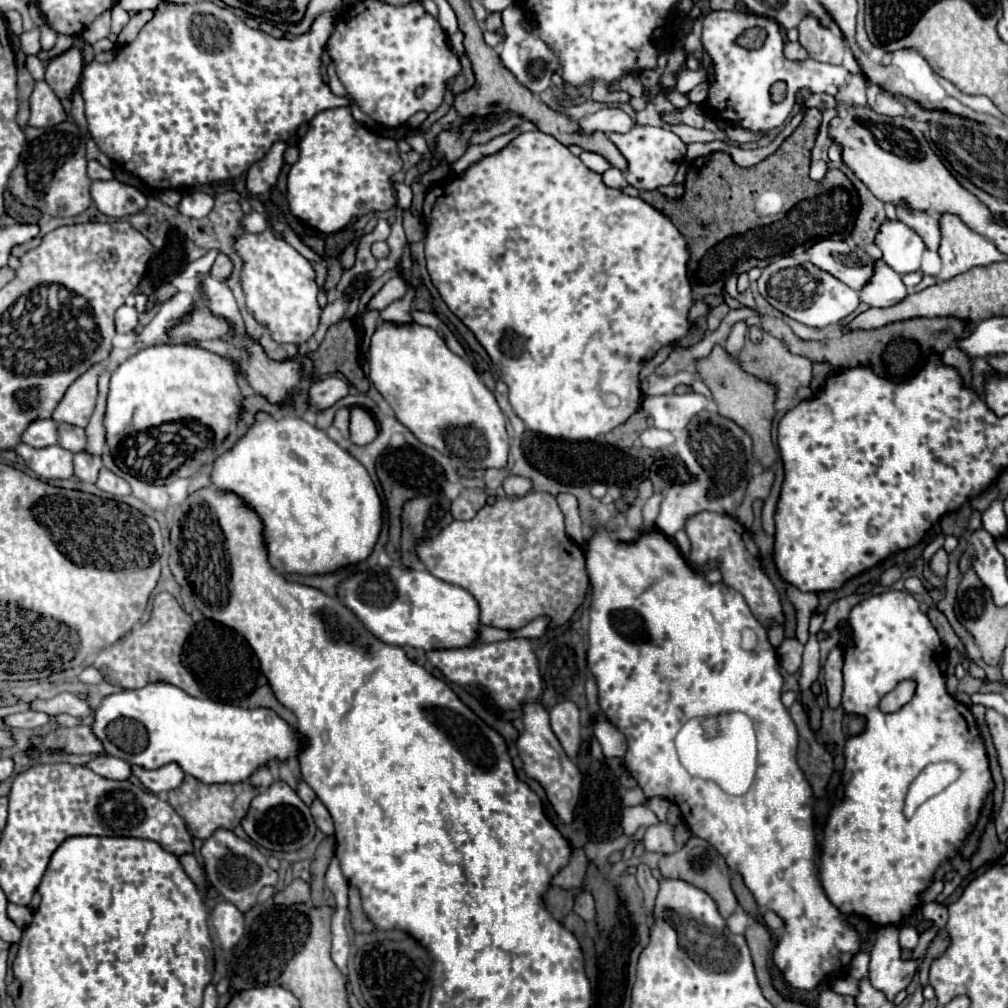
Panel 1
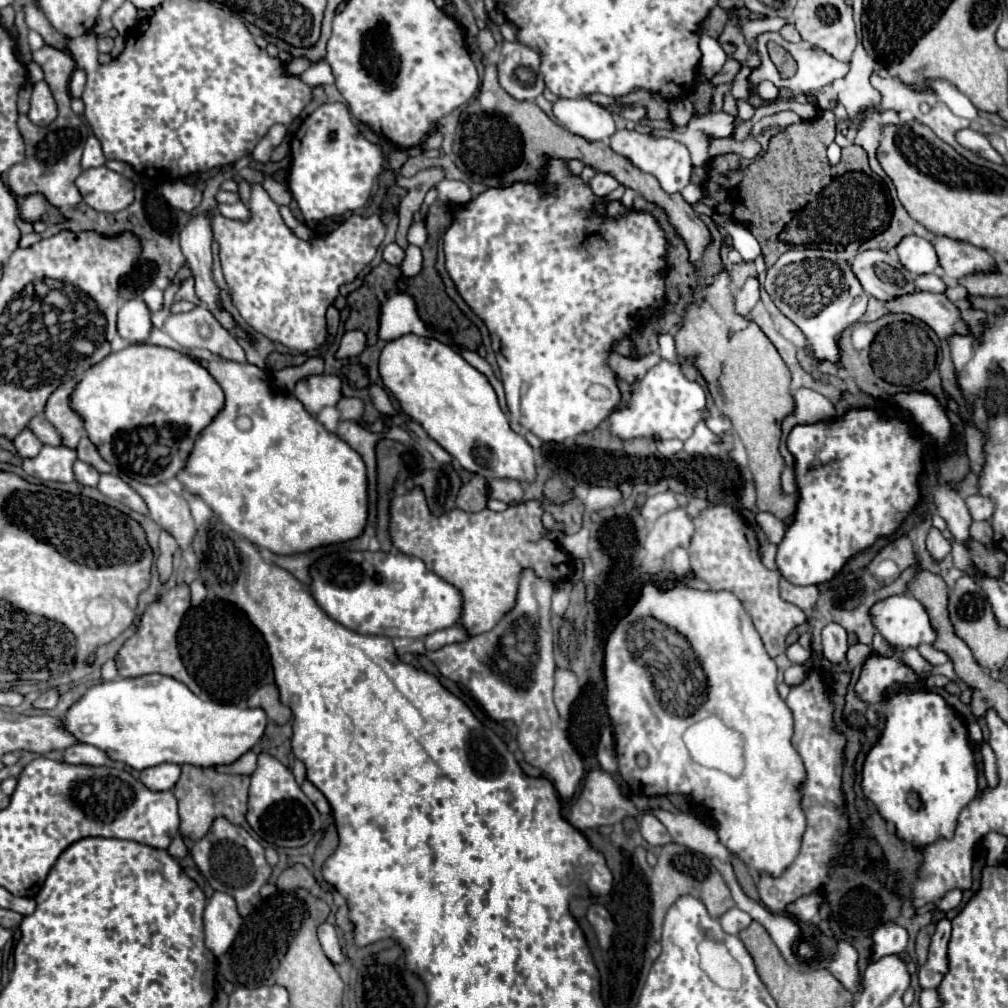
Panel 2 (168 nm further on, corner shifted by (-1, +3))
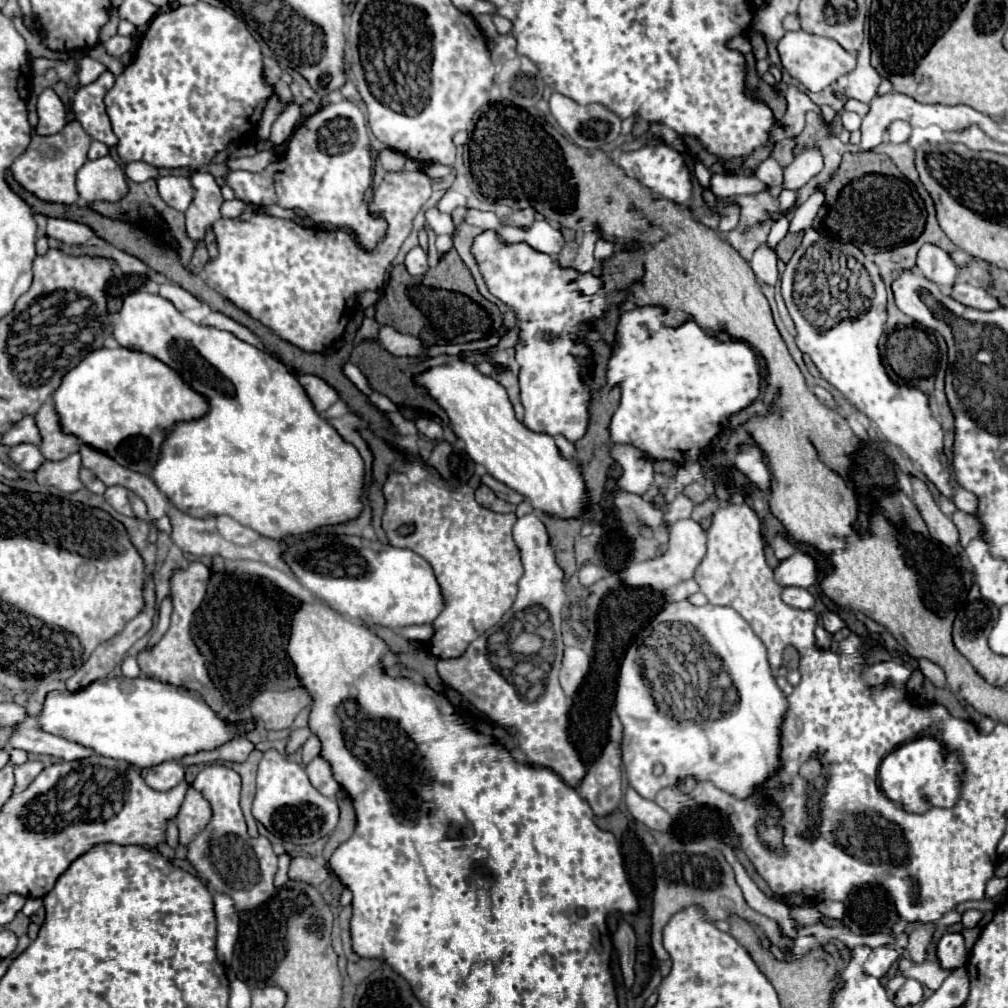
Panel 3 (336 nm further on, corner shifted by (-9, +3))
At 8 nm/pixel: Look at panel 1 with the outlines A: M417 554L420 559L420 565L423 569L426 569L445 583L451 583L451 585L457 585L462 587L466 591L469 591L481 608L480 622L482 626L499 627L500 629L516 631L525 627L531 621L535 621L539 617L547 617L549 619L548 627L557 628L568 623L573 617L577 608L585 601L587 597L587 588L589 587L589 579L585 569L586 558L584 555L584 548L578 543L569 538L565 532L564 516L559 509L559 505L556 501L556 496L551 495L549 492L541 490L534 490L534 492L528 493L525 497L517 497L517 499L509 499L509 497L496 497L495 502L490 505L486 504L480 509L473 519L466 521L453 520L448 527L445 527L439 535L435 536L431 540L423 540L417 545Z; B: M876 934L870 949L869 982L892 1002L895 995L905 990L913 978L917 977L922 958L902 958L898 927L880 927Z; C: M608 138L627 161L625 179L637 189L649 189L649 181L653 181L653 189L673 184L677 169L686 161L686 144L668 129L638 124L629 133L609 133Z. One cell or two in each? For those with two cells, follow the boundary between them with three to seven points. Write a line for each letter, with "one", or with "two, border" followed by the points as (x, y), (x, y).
A: one
B: one
C: one

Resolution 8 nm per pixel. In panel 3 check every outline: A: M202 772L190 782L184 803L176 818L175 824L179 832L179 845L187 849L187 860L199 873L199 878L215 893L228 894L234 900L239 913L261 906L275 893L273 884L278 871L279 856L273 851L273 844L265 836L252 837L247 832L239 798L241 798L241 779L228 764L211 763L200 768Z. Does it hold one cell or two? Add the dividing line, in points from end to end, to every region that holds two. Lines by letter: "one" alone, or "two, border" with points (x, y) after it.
A: two, border (190, 786), (210, 804), (212, 811), (209, 822), (186, 848)

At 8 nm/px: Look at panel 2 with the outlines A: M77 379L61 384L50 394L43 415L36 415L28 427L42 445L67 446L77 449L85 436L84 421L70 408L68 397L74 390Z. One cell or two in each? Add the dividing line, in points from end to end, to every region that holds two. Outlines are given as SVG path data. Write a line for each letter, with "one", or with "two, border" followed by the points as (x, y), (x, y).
A: two, border (43, 414), (56, 429), (61, 444)

